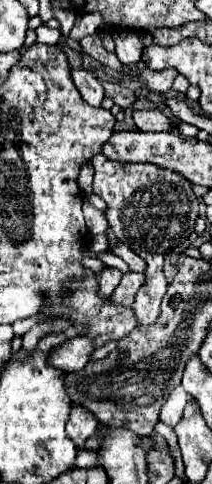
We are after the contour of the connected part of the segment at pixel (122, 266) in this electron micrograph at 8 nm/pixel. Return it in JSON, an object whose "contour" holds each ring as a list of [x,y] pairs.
{"contour":[[[103,252],[97,255],[101,261],[103,261],[105,266],[115,267],[119,269],[123,274],[130,271],[128,265],[118,256],[115,256],[109,252]]]}

